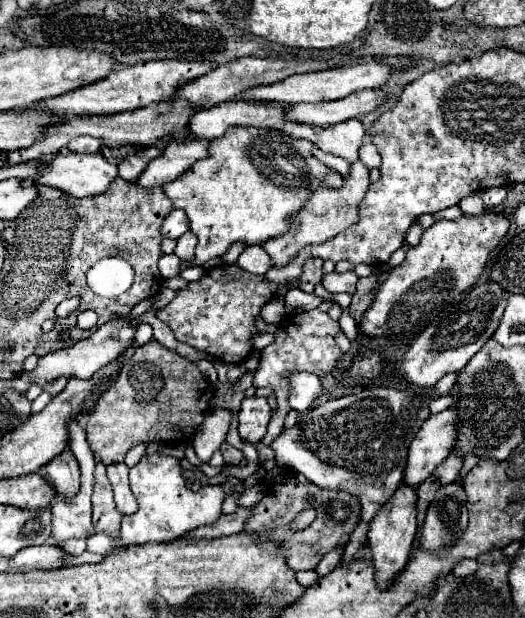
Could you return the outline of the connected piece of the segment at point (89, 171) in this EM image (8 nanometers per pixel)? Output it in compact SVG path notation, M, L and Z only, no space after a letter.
M57 153L47 163L49 163L49 171L45 175L41 175L37 181L25 179L25 183L37 183L37 185L55 187L55 189L61 189L63 193L67 193L67 195L71 195L75 199L103 195L109 189L109 185L115 181L115 177L117 177L117 165L109 163L101 153L93 153L93 155L81 155L81 153L61 155L61 153Z

